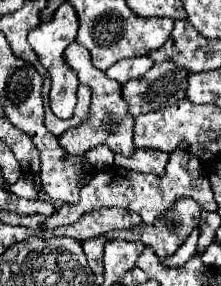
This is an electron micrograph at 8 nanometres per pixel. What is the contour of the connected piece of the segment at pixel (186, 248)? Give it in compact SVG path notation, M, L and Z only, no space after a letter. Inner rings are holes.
M194 229L192 235L190 235L190 239L176 251L176 255L166 257L164 263L166 263L166 265L180 265L180 263L186 263L190 257L196 255L196 241L198 241L198 229Z

